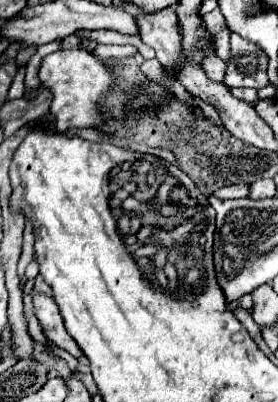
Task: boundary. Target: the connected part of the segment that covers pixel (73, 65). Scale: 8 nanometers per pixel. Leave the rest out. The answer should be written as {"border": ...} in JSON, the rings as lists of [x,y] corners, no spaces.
{"border":[[[59,49],[55,53],[49,53],[43,57],[39,65],[39,81],[43,87],[47,87],[53,95],[51,101],[51,113],[55,115],[55,131],[65,133],[71,127],[93,127],[99,119],[97,101],[103,93],[109,91],[111,77],[103,63],[85,49]]]}

